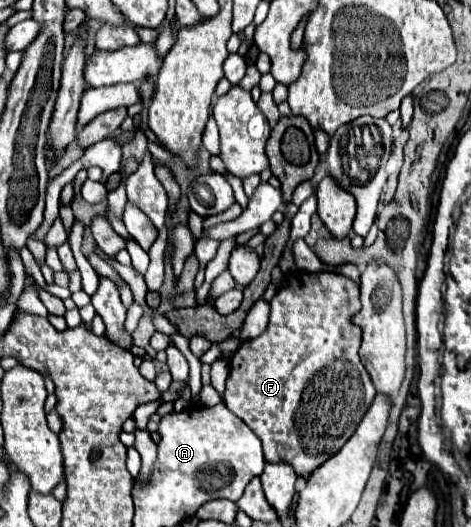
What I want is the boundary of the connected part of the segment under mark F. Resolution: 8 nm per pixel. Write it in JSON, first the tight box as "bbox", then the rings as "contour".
{"bbox":[224,272,376,478],"contour":[[[288,272],[284,284],[270,302],[272,312],[268,328],[258,338],[242,342],[230,358],[224,404],[262,440],[264,458],[268,462],[288,462],[294,466],[296,474],[304,478],[348,442],[376,398],[372,380],[358,358],[362,332],[352,322],[354,314],[360,310],[358,296],[358,284],[346,276],[332,272]]]}

